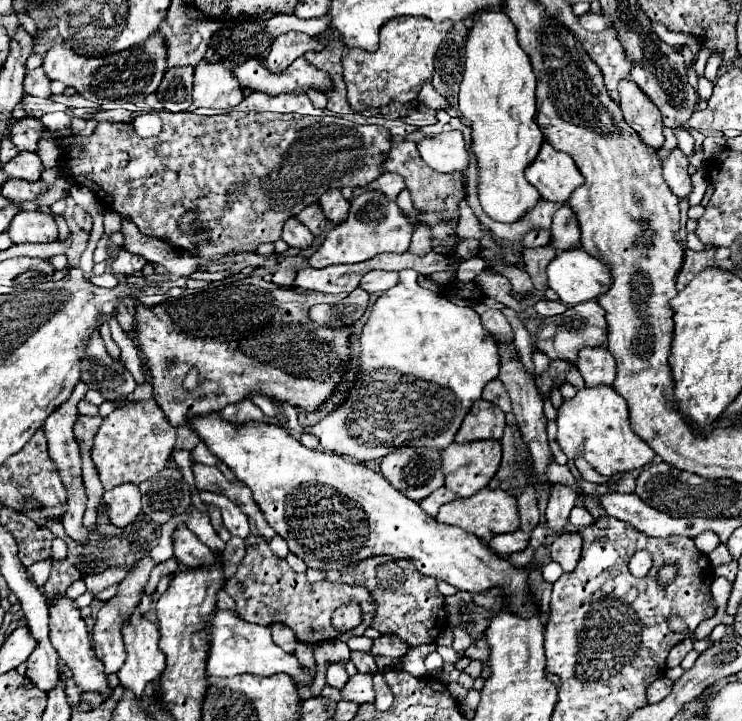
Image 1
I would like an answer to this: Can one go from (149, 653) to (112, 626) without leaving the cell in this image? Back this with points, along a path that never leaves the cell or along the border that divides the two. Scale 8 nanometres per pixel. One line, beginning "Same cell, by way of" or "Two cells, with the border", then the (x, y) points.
Two cells, with the border (118, 673), (118, 670), (122, 669), (127, 656), (122, 630), (125, 628), (125, 625), (129, 624), (130, 616), (137, 609)

